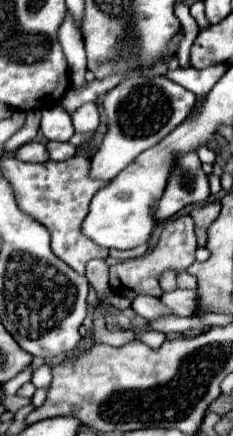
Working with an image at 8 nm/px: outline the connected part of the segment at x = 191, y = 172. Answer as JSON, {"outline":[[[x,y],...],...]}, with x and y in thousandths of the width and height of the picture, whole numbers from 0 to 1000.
{"outline":[[[815,349],[798,358],[773,358],[747,394],[730,399],[712,440],[678,463],[670,505],[678,509],[721,505],[807,468],[884,463],[893,450],[901,450],[893,404],[858,385],[850,353]]]}

